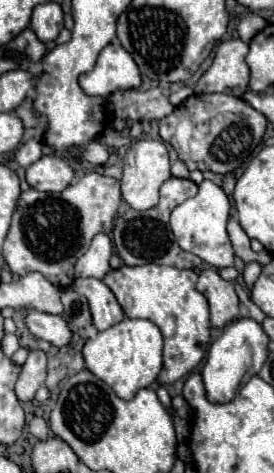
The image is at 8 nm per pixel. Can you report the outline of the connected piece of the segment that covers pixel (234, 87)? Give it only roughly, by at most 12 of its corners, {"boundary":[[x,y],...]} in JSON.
{"boundary":[[220,42],[194,92],[242,96],[248,44]]}

